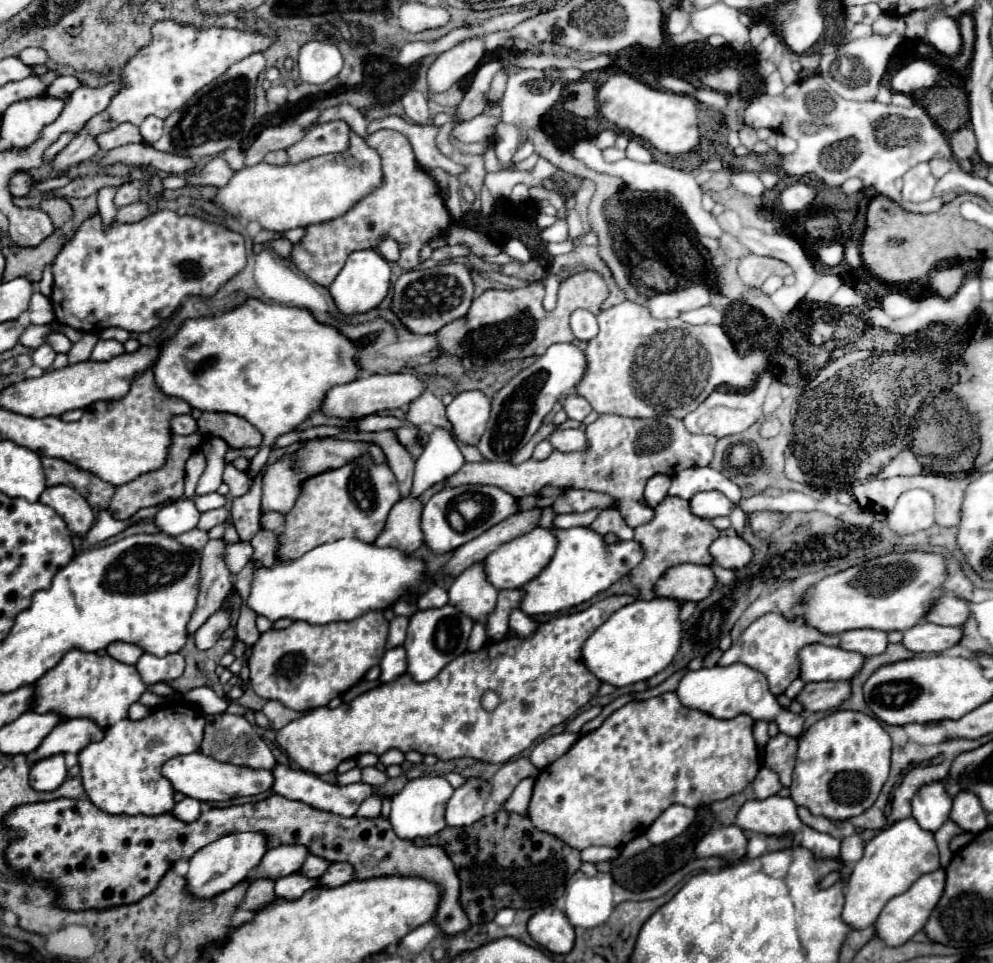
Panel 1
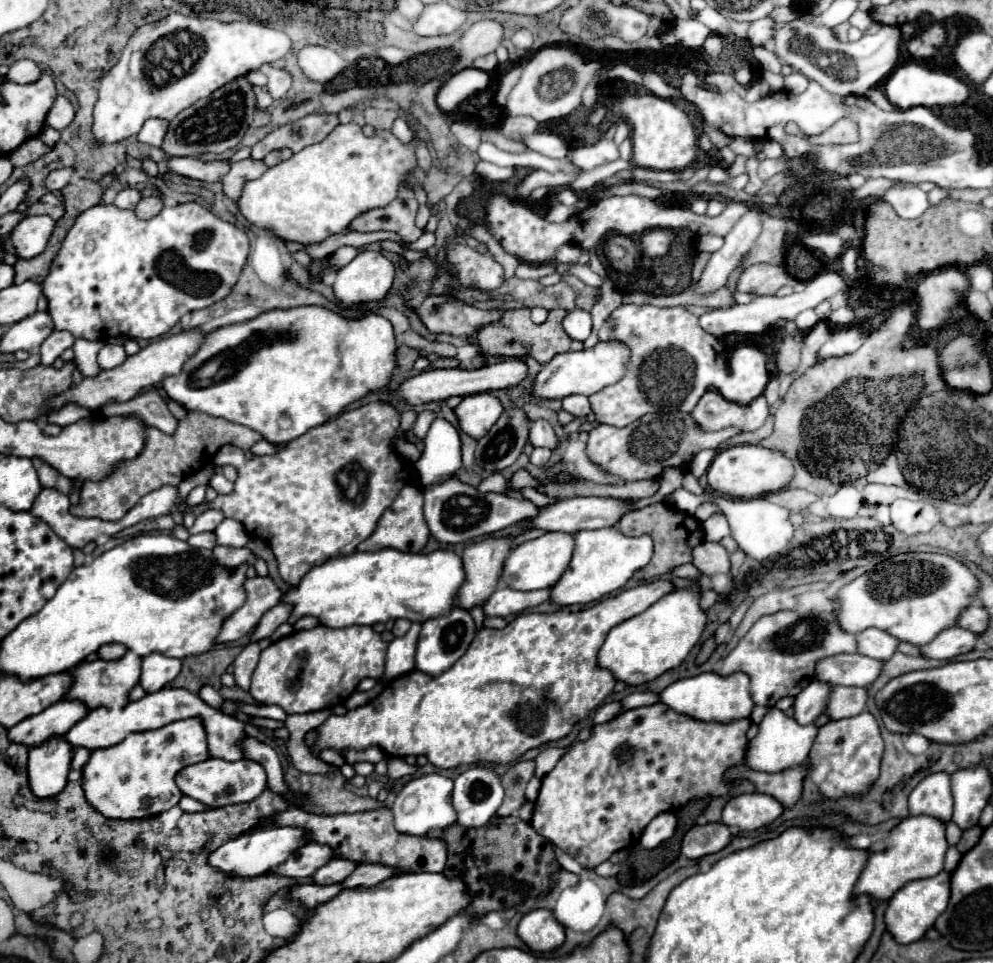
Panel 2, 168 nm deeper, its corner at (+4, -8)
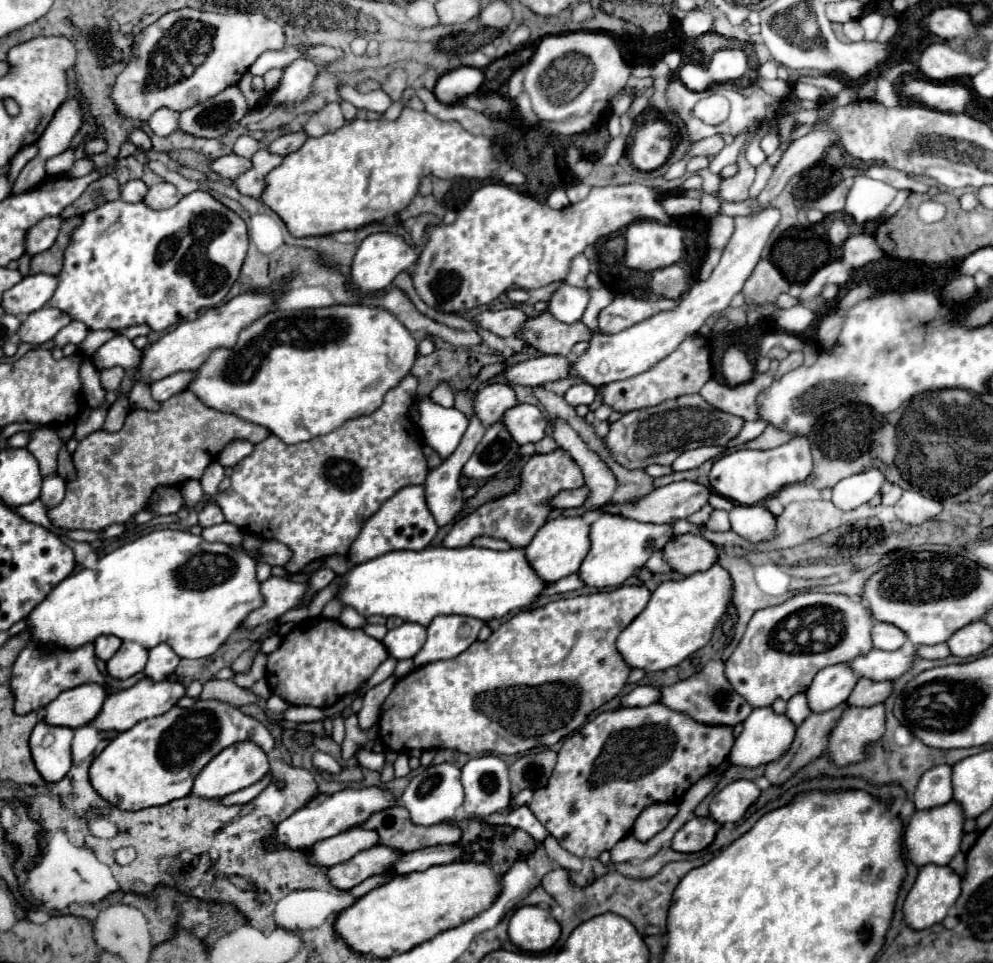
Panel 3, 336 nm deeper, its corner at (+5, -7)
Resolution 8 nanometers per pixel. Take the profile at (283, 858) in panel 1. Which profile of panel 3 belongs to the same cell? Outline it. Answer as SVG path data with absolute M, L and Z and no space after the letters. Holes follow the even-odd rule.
M351 828L349 832L337 834L333 838L317 842L311 852L311 862L319 866L337 866L351 860L357 852L369 850L379 844L379 836L373 830L365 828Z

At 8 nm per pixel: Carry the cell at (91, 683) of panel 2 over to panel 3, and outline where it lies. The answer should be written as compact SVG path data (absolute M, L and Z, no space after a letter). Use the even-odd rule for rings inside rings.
M123 642L107 662L107 670L115 678L129 678L141 672L147 664L147 650L137 642Z

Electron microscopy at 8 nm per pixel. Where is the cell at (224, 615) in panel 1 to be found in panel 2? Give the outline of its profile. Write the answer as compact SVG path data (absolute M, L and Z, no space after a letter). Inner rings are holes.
M252 577L244 581L246 601L242 607L238 607L232 615L228 615L222 621L222 627L216 635L216 643L230 643L240 639L242 635L248 635L260 617L278 605L278 593L282 593L270 577Z

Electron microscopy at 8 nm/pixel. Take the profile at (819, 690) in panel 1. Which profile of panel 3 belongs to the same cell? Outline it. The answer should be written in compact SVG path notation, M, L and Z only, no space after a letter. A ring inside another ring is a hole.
M861 678L847 698L849 706L869 706L877 702L885 702L893 692L893 682L875 682L869 678Z

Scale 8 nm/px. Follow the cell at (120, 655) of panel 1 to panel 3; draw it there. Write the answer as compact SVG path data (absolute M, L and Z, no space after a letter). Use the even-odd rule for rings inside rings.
M99 636L95 640L95 654L97 658L107 662L119 650L119 646L121 646L121 640L117 636Z

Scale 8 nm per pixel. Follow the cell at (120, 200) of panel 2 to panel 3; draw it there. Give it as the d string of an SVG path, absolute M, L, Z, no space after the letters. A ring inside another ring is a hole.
M131 180L125 186L121 186L121 200L125 202L141 202L147 194L147 186L143 180Z

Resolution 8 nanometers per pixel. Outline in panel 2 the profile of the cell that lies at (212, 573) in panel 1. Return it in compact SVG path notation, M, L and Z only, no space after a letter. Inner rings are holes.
M218 545L218 547L212 549L212 553L214 553L214 559L218 561L218 565L220 565L220 567L226 567L226 569L236 569L236 567L240 567L242 563L252 565L254 559L256 559L246 547L234 549L234 547L220 547L220 545Z

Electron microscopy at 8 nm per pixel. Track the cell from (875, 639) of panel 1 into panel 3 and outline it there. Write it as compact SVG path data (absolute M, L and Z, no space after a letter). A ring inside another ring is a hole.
M875 622L871 636L873 636L873 646L881 650L897 650L907 642L905 632L889 622Z

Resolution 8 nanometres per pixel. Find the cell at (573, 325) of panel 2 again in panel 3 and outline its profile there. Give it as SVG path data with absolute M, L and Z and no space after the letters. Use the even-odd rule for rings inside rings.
M561 282L559 288L551 294L547 302L547 312L551 312L557 320L573 324L579 322L587 304L589 304L589 290L577 288L567 282Z

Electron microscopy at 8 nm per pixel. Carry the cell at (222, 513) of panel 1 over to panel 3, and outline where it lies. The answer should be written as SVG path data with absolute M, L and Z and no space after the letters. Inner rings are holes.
M205 498L205 506L199 512L199 524L203 528L207 528L207 526L213 526L213 524L221 524L221 522L225 522L221 508L211 498Z

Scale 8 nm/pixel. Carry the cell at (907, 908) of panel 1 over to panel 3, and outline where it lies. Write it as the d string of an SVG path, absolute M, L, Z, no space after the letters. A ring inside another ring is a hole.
M937 864L923 866L913 888L911 888L911 892L905 898L905 904L903 904L905 922L915 930L923 930L923 928L929 928L937 922L943 922L949 908L957 902L959 894L961 894L961 878L953 868L937 866Z

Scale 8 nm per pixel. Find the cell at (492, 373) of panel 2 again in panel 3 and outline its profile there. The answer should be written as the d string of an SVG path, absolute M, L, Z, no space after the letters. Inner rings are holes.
M539 356L507 368L505 378L509 382L533 388L561 378L569 378L571 372L573 366L567 356Z

